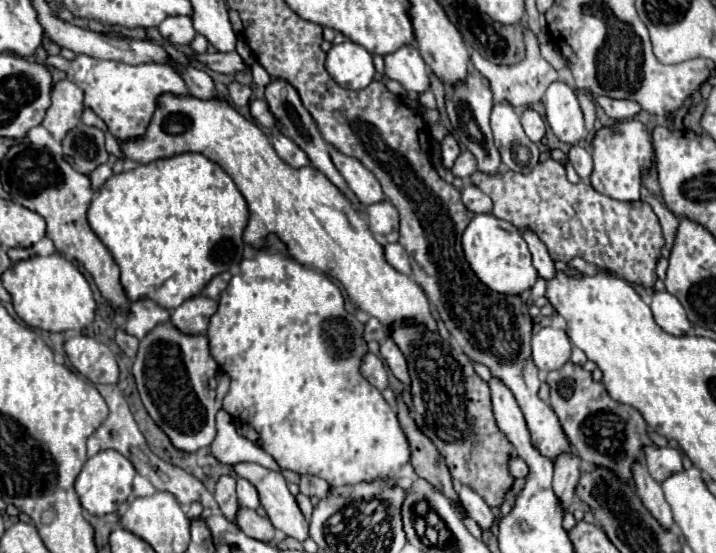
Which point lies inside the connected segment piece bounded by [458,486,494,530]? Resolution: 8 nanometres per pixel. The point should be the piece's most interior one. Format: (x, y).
(476, 507)

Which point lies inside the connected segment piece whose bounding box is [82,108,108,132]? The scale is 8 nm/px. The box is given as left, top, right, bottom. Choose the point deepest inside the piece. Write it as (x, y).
(88, 117)

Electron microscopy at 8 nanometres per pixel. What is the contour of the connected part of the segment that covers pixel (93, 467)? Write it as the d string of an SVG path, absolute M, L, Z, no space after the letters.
M102 450L88 458L82 472L76 478L76 492L80 498L80 504L94 516L104 516L116 512L122 504L126 504L132 496L132 480L136 476L136 470L132 468L132 462L120 452Z

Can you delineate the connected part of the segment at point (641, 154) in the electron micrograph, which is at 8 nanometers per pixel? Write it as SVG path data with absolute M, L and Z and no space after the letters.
M620 120L612 126L602 126L594 132L592 138L592 158L594 158L594 170L590 176L592 188L598 192L604 192L606 196L612 196L616 200L640 200L640 186L642 186L642 172L652 168L652 156L654 146L650 140L650 134L646 126L636 120Z

